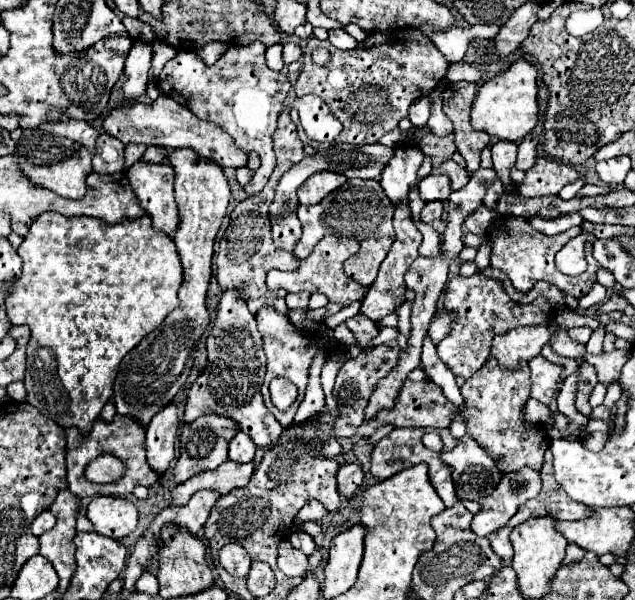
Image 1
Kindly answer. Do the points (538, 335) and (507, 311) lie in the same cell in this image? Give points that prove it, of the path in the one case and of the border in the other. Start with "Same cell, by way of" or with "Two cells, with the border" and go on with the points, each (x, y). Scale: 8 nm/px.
Two cells, with the border (490, 357), (490, 347), (492, 347), (492, 339), (494, 337), (506, 334), (518, 327), (540, 326), (554, 321)

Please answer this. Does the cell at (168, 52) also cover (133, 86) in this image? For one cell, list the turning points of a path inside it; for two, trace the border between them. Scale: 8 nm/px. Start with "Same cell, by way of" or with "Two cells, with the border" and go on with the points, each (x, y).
Two cells, with the border (149, 82), (148, 73), (151, 69), (151, 62), (153, 61), (153, 47), (151, 42)

